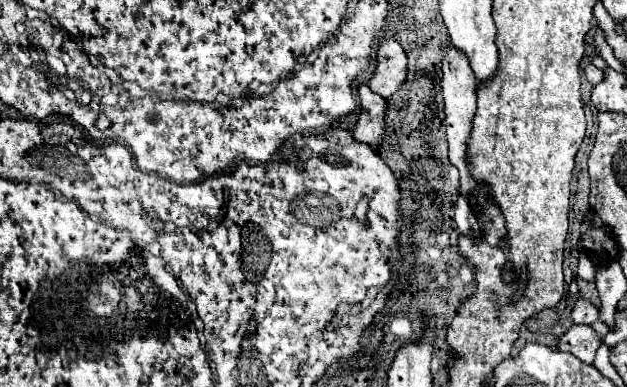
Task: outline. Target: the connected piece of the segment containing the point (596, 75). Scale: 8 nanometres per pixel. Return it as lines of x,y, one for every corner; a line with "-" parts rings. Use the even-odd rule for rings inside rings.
585,62
585,64
583,64
583,70
585,70
585,76
587,76
587,80
589,80
593,86
605,80
605,72
603,72
601,68
593,66
591,62

